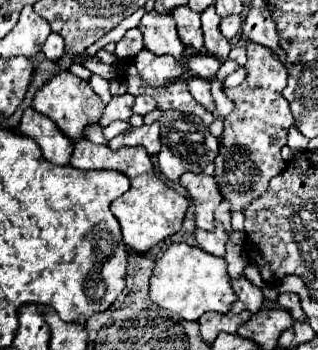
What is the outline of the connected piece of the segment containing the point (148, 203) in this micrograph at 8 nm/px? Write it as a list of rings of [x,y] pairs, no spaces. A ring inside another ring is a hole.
[[[80,139],[74,143],[70,165],[76,169],[116,169],[130,177],[130,189],[110,205],[114,217],[118,217],[118,223],[122,227],[122,239],[128,245],[128,249],[136,253],[146,253],[158,241],[174,235],[180,229],[184,213],[188,209],[188,199],[176,193],[172,187],[168,187],[160,177],[156,177],[154,165],[146,149],[120,147],[112,151],[108,145],[96,145],[86,139]]]

